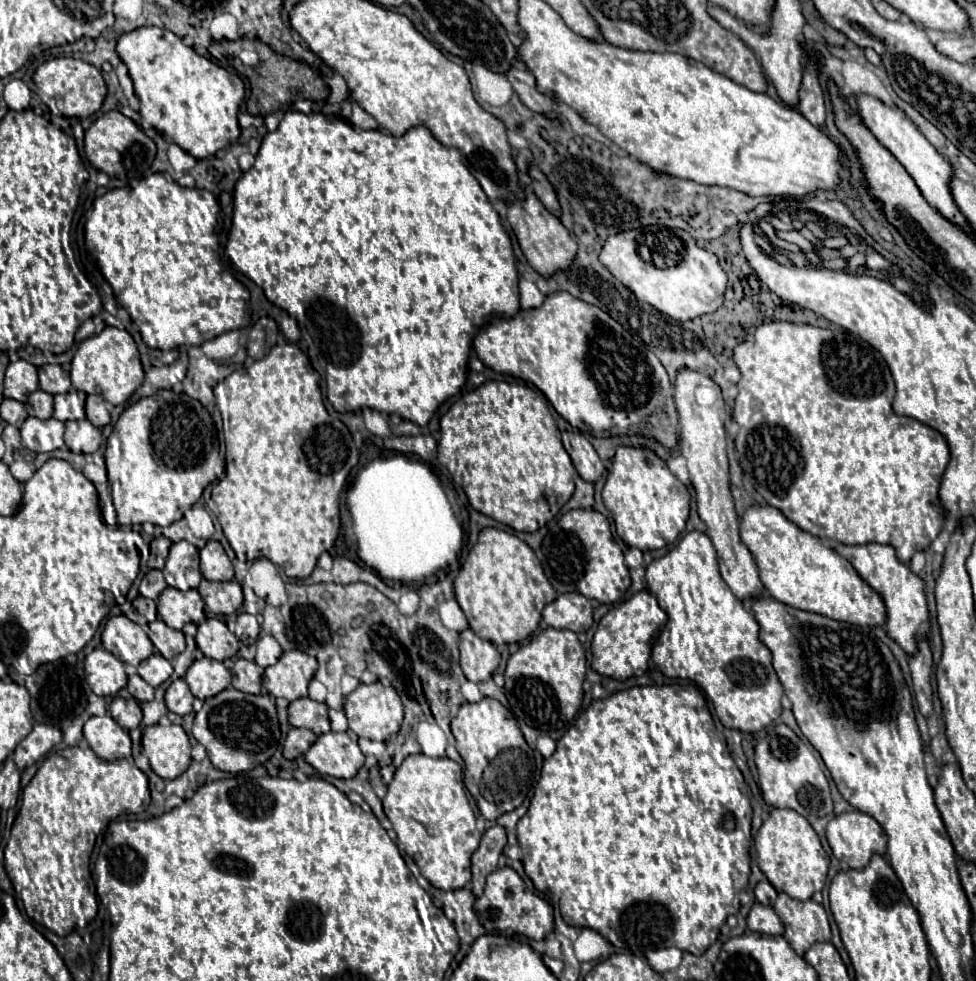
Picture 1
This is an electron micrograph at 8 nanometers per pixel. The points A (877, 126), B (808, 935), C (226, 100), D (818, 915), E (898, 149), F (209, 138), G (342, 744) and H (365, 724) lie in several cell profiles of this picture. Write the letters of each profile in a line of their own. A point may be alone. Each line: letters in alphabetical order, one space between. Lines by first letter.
A E
B D
C F
G
H

